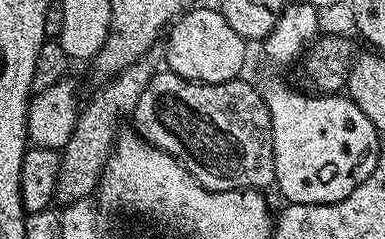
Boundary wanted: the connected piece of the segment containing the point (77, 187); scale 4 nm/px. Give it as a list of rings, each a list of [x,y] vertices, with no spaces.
[[[148,60],[130,64],[115,78],[107,79],[101,85],[104,87],[81,109],[74,132],[60,154],[55,201],[60,202],[61,207],[66,207],[82,198],[92,198],[97,193],[100,173],[103,172],[118,137],[116,125],[119,124],[120,118],[127,119],[136,109],[138,96],[144,91],[146,84],[150,84],[153,73],[154,67]]]

